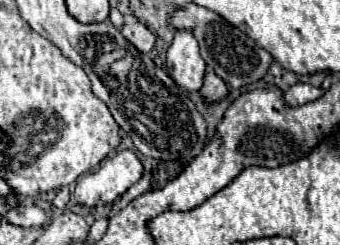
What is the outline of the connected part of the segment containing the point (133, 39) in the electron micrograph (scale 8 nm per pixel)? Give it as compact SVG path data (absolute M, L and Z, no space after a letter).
M127 20L121 28L121 34L141 52L151 52L155 46L155 34L137 20Z

